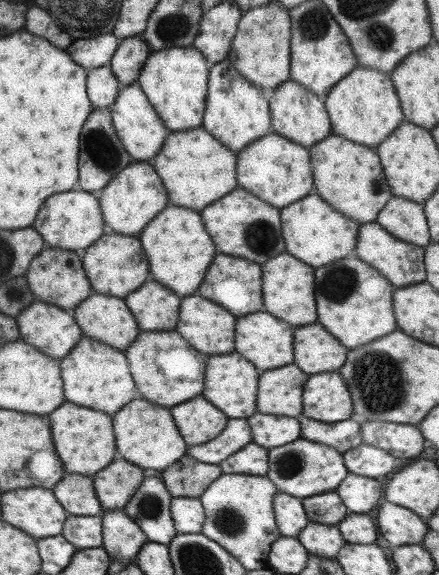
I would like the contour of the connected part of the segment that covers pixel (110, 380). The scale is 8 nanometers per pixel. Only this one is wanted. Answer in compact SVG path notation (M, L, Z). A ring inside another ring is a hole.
M82 335L71 352L58 361L58 365L63 383L64 400L78 407L85 407L112 416L121 407L137 398L124 353L107 344Z

